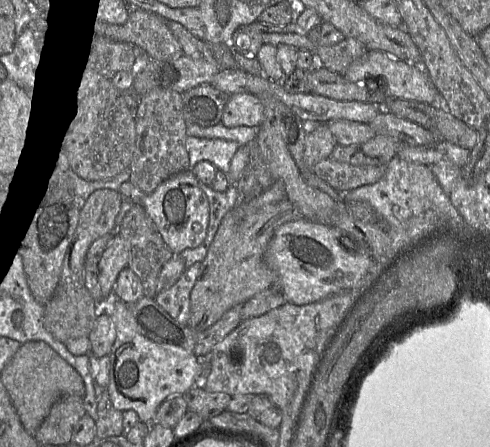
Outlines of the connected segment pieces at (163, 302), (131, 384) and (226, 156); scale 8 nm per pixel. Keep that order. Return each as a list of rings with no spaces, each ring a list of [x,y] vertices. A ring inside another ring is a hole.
[[[201,262],[189,266],[169,288],[157,293],[155,300],[173,319],[187,325],[190,318],[190,295],[201,270]]]
[[[114,294],[98,303],[99,312],[108,313],[115,326],[115,342],[109,353],[107,391],[110,399],[117,410],[134,410],[140,420],[151,427],[158,407],[166,398],[185,394],[197,385],[201,359],[195,355],[178,355],[140,334],[132,315],[131,304],[117,299]]]
[[[194,136],[186,138],[186,149],[191,169],[200,161],[209,161],[217,170],[221,170],[227,175],[231,160],[239,148],[240,145],[235,141]]]

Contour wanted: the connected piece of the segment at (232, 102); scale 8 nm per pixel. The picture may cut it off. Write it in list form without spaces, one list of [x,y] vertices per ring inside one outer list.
[[[234,93],[225,105],[221,123],[228,127],[259,127],[264,120],[264,103],[251,93]]]

